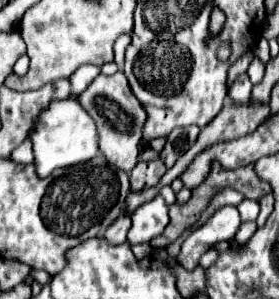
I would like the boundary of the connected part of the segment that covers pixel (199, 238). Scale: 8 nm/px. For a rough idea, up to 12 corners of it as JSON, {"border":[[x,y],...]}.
{"border":[[237,207],[217,209],[183,243],[177,261],[195,269],[199,257],[239,231]]}

